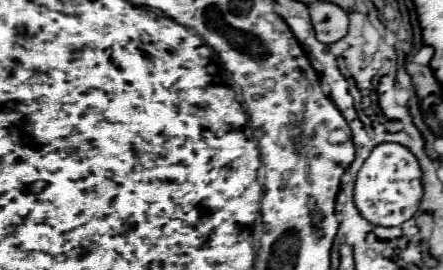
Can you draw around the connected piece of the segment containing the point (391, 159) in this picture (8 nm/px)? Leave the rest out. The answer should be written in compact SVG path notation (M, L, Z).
M396 142L378 144L358 172L356 188L354 188L356 208L368 222L376 226L398 226L408 218L412 218L418 210L422 198L420 180L422 180L420 164L406 146Z

